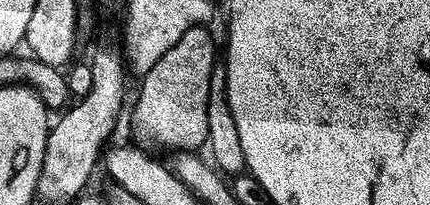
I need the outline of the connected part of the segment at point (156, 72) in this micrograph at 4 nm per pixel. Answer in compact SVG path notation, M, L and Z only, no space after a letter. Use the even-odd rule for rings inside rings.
M205 26L187 29L172 49L168 49L156 65L141 78L140 93L134 105L134 127L139 135L150 141L161 143L178 153L192 153L201 150L208 135L208 95L210 93L211 73L216 66L214 41Z

